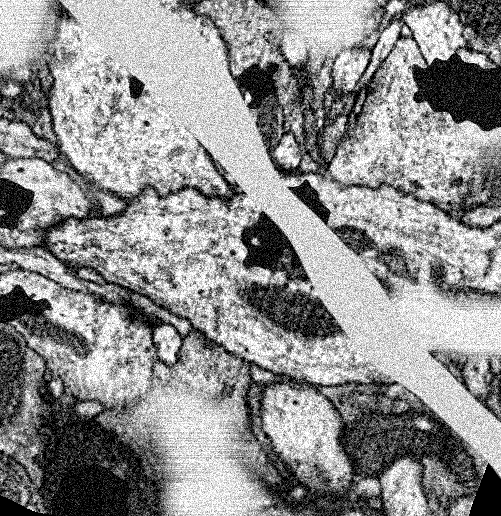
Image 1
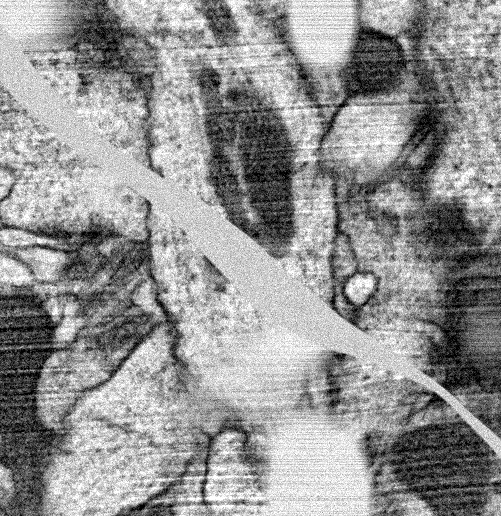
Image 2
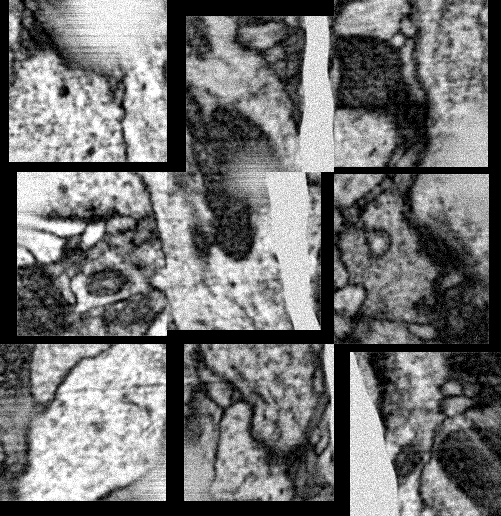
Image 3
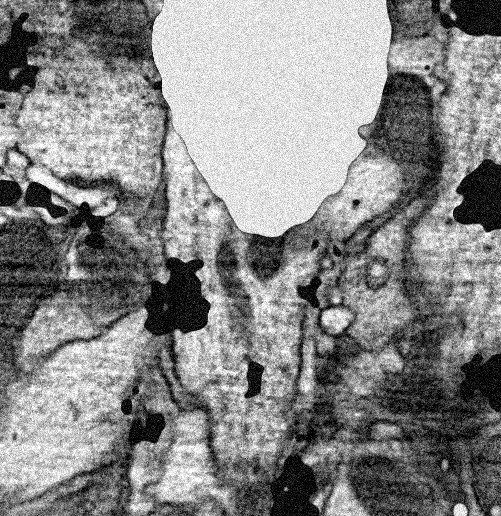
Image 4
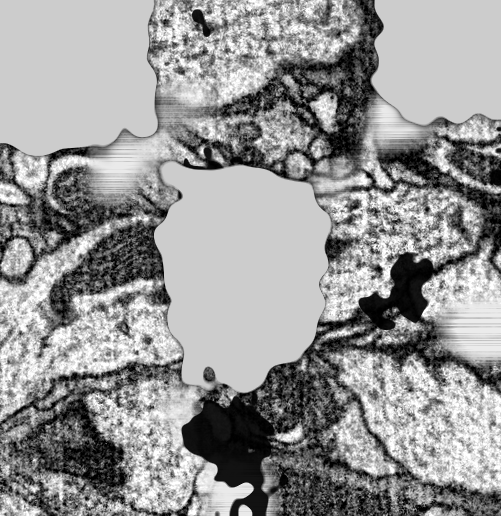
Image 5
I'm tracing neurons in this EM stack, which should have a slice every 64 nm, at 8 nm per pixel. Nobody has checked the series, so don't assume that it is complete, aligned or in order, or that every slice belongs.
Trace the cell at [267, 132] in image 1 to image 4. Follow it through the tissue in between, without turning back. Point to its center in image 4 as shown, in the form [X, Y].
[106, 301]

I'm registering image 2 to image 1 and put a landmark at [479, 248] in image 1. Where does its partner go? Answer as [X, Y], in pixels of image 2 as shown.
[177, 48]

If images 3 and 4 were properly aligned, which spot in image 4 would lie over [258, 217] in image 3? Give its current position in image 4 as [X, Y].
[294, 239]

